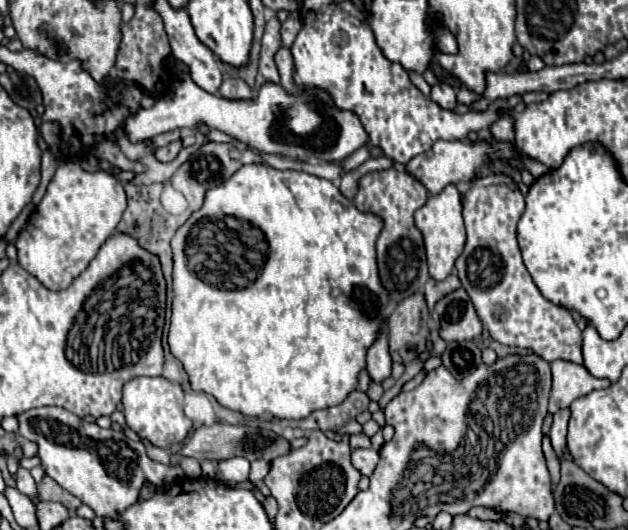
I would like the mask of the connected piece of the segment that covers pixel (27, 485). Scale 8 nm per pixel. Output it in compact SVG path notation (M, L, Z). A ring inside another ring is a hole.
M18 467L18 473L16 473L16 487L18 487L24 495L28 495L34 503L38 503L38 497L36 497L36 483L34 483L34 479L32 479L32 475L30 475L28 469Z

